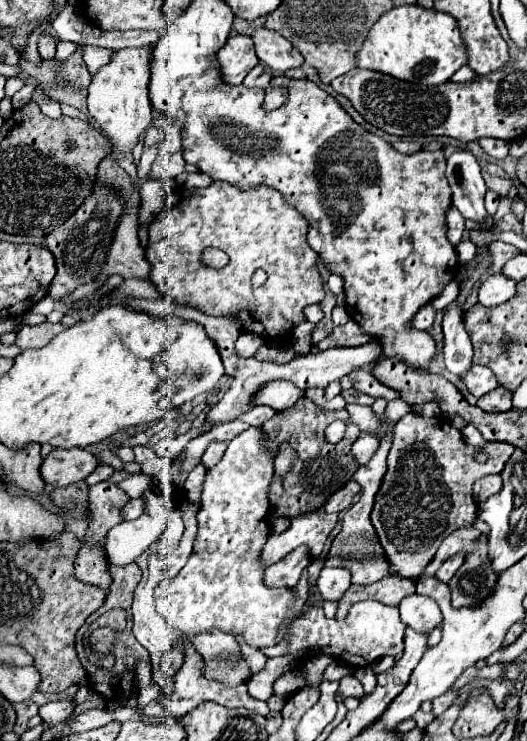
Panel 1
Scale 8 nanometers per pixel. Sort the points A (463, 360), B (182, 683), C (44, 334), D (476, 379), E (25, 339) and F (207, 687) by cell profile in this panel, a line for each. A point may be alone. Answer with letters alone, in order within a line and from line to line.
A
B F
C E
D

